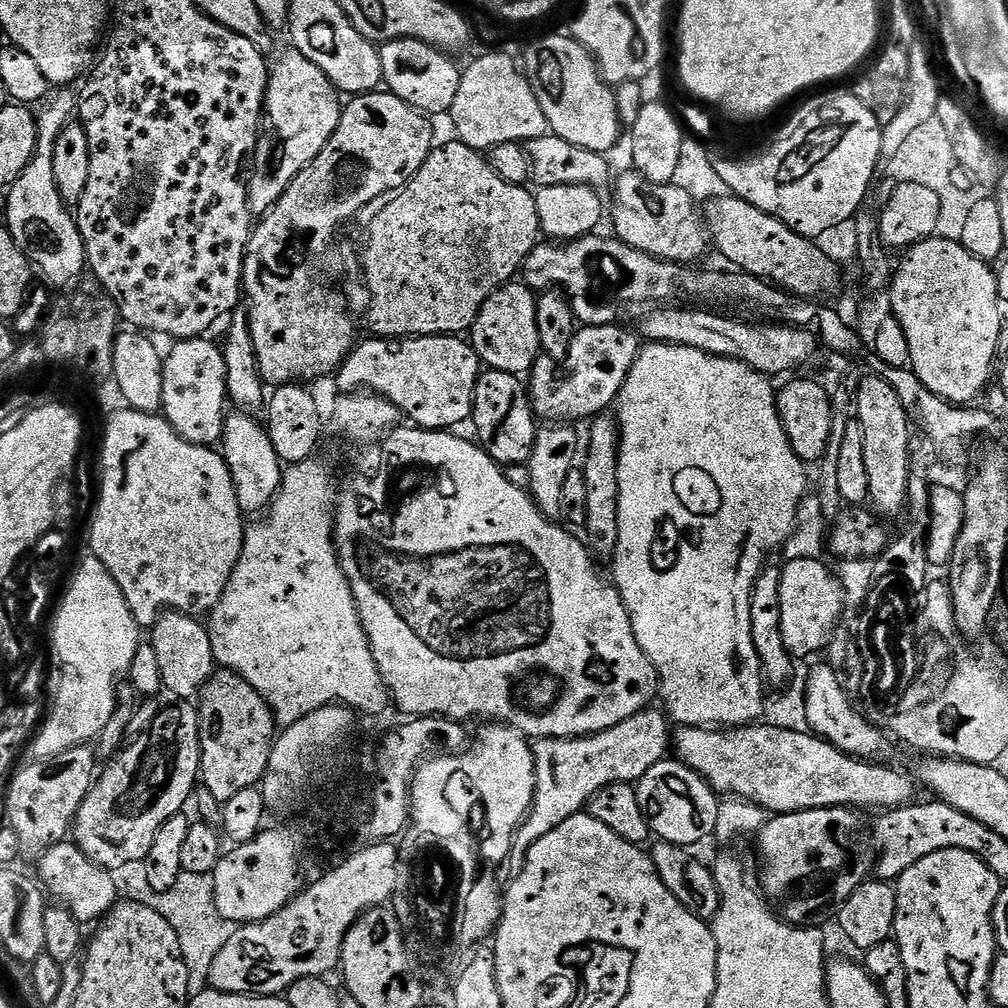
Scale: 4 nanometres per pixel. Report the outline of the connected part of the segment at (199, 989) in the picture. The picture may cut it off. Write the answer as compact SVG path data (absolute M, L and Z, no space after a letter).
M180 873L178 882L168 891L157 892L153 895L152 905L174 927L178 935L179 946L182 950L183 961L187 968L187 994L189 999L197 997L209 989L208 978L214 958L232 937L232 932L226 930L226 922L218 914L214 902L214 882L212 875Z

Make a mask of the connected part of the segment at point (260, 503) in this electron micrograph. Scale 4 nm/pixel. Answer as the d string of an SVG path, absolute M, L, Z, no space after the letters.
M233 411L224 422L222 455L224 461L228 463L241 512L263 513L275 500L282 479L282 461L274 450L274 442L270 442L267 427L257 417Z

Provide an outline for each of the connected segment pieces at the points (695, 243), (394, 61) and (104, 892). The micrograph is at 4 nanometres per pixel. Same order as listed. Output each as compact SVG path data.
M627 170L616 180L616 205L611 205L610 220L616 227L615 239L623 244L634 246L634 250L642 250L651 256L657 256L659 260L669 260L671 264L695 265L696 260L707 248L710 248L710 237L706 227L706 221L696 201L685 190L671 184L655 184L640 175L635 170Z
M387 40L378 51L387 91L429 118L451 113L462 68L448 57L451 55L447 51L421 40Z
M65 842L50 846L50 850L46 850L43 856L39 857L38 864L40 864L38 880L46 889L47 895L57 896L60 899L57 901L67 908L81 925L88 926L91 920L99 921L116 907L118 903L116 880L112 877L115 875L109 869L101 868L93 862L81 850L79 844Z

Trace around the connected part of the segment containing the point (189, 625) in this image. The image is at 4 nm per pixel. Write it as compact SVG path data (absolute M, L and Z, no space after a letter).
M165 610L156 619L150 636L150 643L158 657L163 691L173 692L176 695L173 697L180 702L199 697L200 689L218 668L207 627L197 617L187 616L184 612Z

